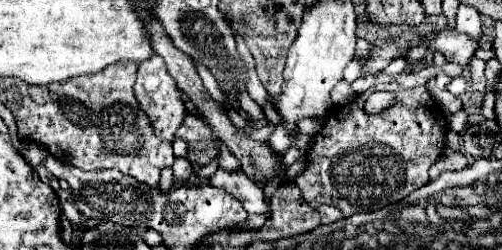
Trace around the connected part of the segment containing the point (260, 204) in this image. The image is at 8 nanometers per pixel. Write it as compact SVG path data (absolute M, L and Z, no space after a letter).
M217 169L217 173L209 179L209 183L213 187L225 189L235 199L239 199L245 205L245 211L247 213L263 213L263 215L269 215L269 205L265 201L263 189L255 181L251 181L247 175L243 175L243 171L227 173L223 169Z

